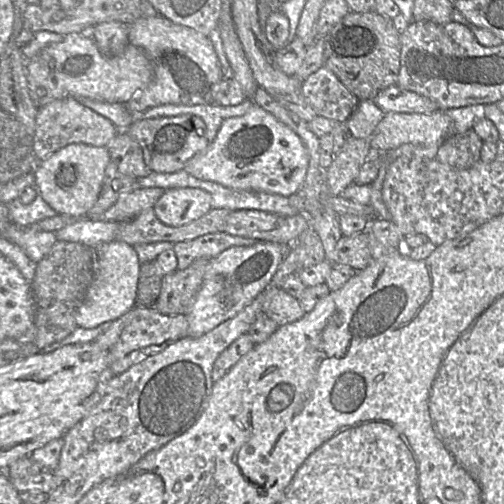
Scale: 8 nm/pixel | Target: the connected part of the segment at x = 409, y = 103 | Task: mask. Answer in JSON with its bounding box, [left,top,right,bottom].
[372,84,439,114]

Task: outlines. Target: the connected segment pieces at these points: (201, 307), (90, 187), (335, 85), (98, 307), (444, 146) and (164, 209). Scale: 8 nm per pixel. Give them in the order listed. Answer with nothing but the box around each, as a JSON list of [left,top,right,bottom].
[[186,241,289,338],[33,144,109,217],[301,66,360,122],[75,241,141,329],[435,128,483,169],[154,188,211,227]]

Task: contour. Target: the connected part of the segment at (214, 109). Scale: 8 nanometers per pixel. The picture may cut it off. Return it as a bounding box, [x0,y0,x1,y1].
[134,99,253,143]

